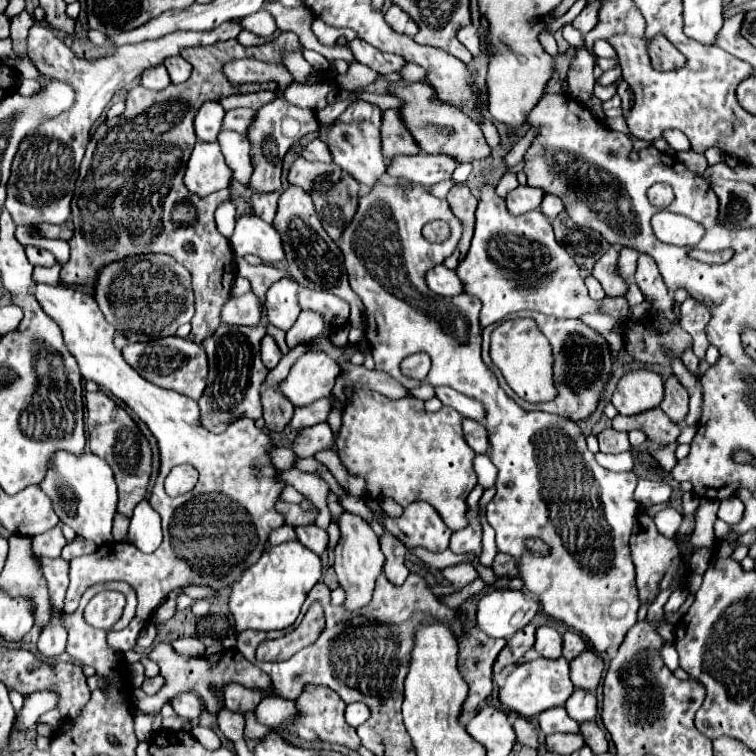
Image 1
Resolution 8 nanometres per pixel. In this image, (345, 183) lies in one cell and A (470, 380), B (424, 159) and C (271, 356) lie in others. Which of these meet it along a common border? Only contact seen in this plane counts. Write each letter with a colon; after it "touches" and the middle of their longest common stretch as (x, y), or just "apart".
A: touches (352, 217)
B: apart
C: apart

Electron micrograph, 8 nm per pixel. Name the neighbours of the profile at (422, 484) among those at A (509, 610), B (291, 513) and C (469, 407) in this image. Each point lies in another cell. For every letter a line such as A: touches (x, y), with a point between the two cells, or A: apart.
A: apart
B: apart
C: touches (455, 410)

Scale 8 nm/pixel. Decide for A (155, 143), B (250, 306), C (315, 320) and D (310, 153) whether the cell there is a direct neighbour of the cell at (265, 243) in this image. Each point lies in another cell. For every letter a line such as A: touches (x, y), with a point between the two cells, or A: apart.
A: touches (230, 247)
B: apart
C: apart
D: apart

